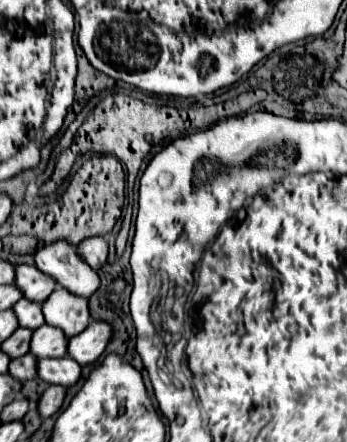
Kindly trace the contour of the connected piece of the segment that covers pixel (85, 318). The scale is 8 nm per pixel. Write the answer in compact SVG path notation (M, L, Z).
M57 287L57 291L53 291L53 295L49 295L49 299L43 303L43 315L49 325L63 329L69 337L81 333L91 321L87 299L69 295L69 291L63 287Z

